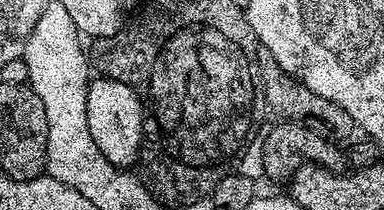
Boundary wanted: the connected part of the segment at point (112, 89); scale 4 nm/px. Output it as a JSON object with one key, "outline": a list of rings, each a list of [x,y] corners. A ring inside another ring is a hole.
{"outline":[[[104,77],[92,78],[87,84],[87,120],[89,134],[97,149],[105,153],[105,161],[115,167],[131,169],[136,166],[139,148],[143,146],[143,101],[132,87],[121,81]]]}

